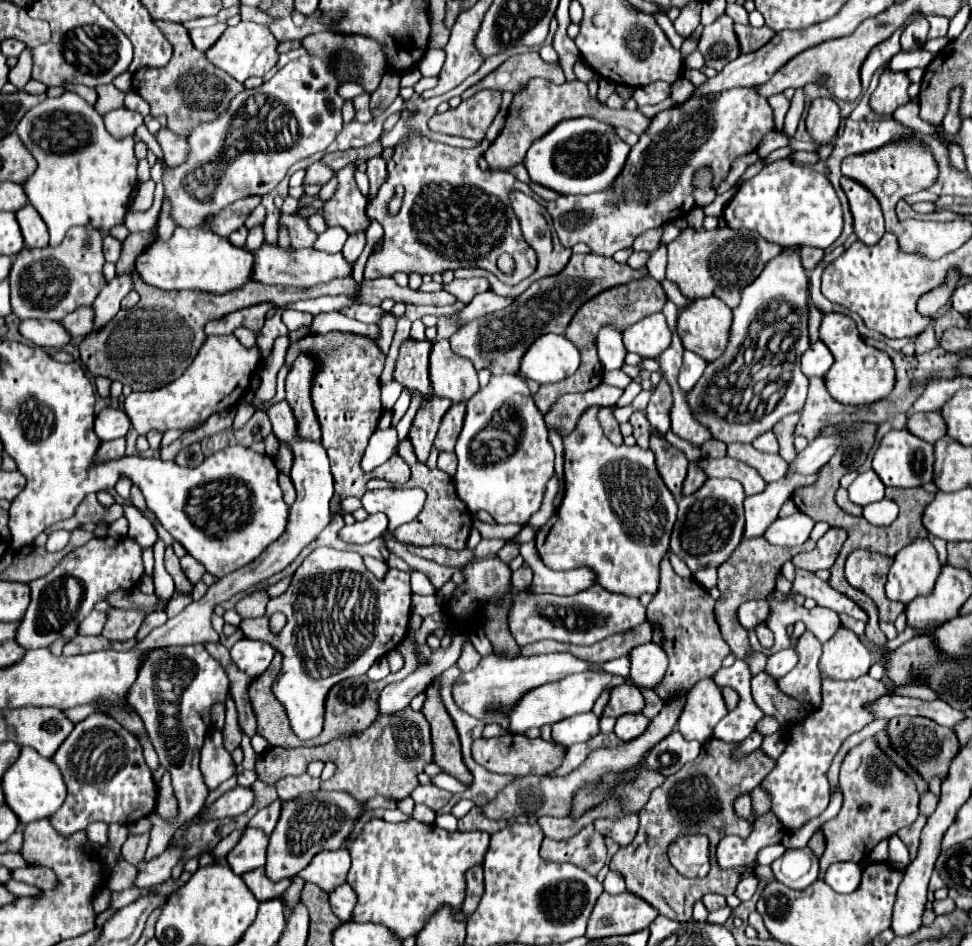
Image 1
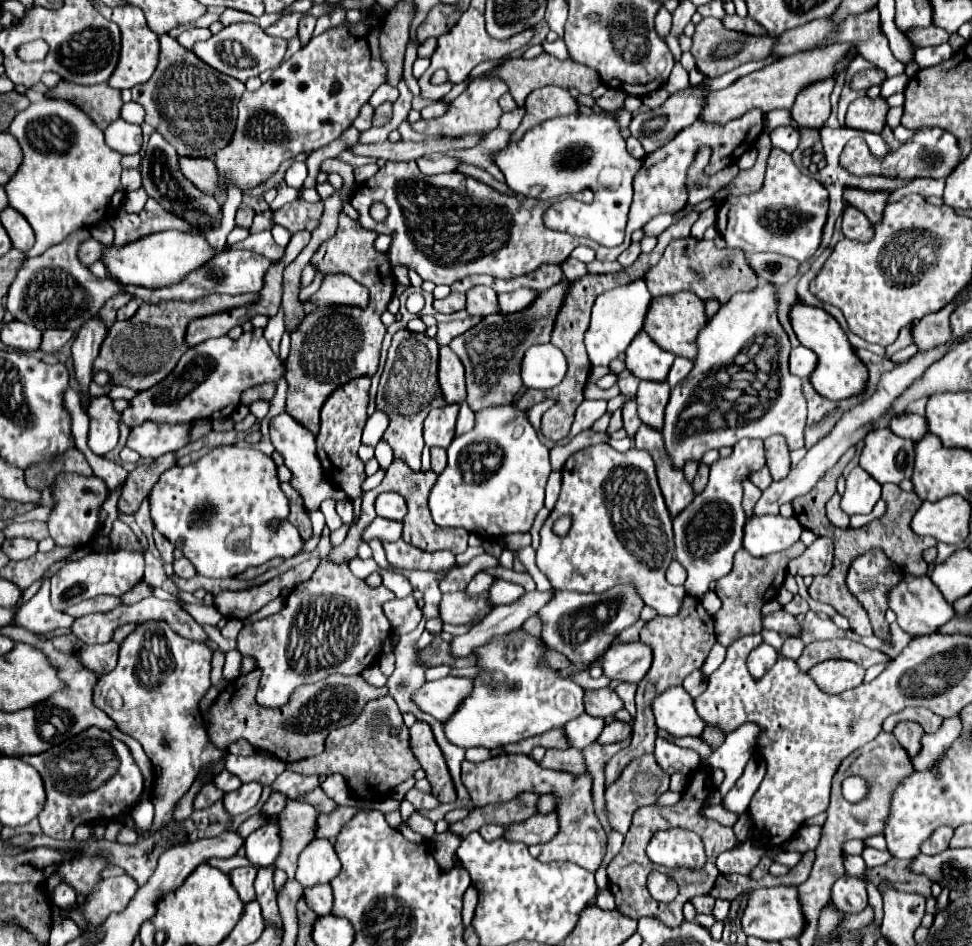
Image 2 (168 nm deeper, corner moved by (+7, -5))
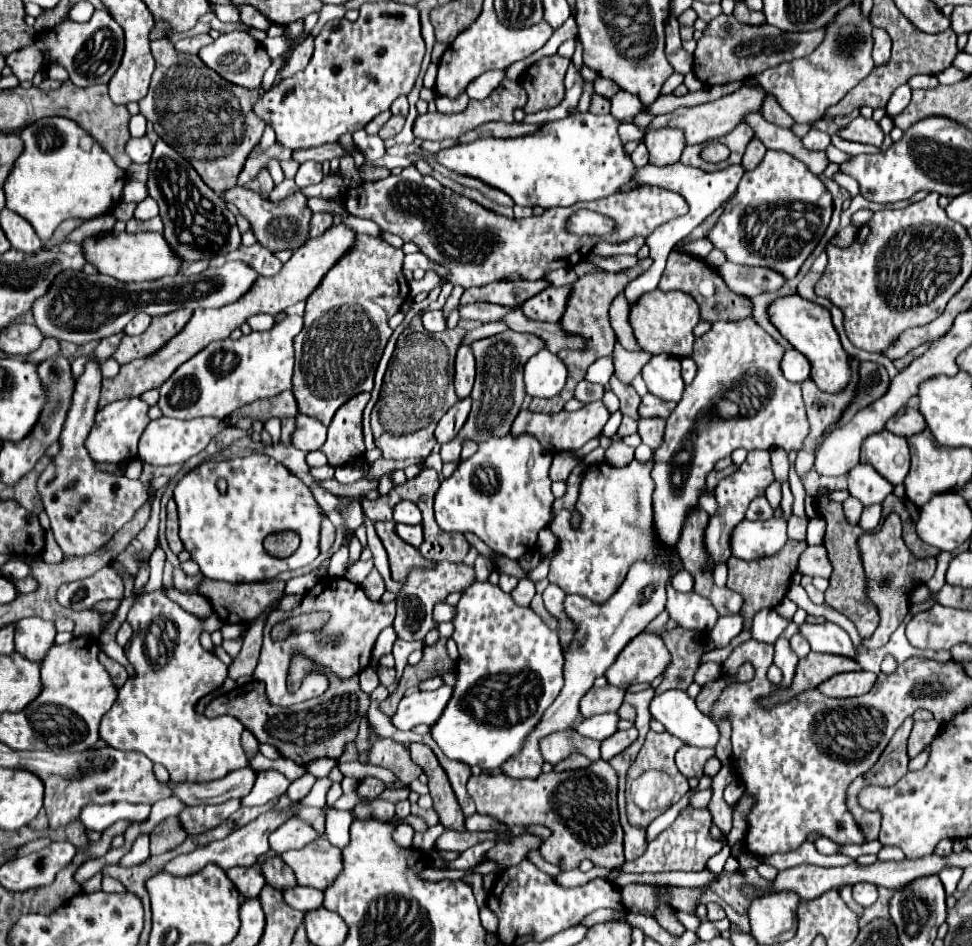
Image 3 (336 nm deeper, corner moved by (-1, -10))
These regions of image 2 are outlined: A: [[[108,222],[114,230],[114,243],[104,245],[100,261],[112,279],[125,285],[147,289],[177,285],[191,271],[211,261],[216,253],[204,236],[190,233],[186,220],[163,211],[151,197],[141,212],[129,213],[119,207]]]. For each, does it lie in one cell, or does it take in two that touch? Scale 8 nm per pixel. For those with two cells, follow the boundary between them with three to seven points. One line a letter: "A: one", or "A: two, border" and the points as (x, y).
A: two, border (188, 231), (174, 228), (164, 229), (143, 235), (122, 245), (114, 243)

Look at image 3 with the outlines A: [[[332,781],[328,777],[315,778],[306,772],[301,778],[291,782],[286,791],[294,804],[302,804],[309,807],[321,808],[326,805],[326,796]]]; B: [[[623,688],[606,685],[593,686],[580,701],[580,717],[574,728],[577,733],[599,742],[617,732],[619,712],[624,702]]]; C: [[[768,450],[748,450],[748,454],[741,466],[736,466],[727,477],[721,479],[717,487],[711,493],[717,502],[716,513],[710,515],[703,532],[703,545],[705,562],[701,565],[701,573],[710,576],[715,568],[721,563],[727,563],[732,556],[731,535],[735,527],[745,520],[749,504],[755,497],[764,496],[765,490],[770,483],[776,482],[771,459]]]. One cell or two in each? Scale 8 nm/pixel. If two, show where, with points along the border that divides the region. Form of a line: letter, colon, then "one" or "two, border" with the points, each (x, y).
A: two, border (316, 778), (309, 792), (297, 803)
B: two, border (616, 713), (606, 712), (581, 718)
C: one

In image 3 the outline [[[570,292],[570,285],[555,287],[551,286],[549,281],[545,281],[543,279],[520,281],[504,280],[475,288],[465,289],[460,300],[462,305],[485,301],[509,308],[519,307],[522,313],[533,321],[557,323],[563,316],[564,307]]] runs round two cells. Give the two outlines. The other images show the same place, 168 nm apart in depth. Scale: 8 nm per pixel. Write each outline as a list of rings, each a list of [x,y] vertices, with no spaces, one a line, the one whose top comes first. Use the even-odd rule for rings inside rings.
[[[520,280],[499,281],[487,285],[465,289],[461,295],[461,304],[468,305],[479,301],[496,303],[509,308],[518,308],[524,301],[530,299],[540,291],[550,287],[549,281]]]
[[[570,285],[550,286],[524,301],[519,308],[525,316],[533,321],[557,323],[563,316],[570,292]]]

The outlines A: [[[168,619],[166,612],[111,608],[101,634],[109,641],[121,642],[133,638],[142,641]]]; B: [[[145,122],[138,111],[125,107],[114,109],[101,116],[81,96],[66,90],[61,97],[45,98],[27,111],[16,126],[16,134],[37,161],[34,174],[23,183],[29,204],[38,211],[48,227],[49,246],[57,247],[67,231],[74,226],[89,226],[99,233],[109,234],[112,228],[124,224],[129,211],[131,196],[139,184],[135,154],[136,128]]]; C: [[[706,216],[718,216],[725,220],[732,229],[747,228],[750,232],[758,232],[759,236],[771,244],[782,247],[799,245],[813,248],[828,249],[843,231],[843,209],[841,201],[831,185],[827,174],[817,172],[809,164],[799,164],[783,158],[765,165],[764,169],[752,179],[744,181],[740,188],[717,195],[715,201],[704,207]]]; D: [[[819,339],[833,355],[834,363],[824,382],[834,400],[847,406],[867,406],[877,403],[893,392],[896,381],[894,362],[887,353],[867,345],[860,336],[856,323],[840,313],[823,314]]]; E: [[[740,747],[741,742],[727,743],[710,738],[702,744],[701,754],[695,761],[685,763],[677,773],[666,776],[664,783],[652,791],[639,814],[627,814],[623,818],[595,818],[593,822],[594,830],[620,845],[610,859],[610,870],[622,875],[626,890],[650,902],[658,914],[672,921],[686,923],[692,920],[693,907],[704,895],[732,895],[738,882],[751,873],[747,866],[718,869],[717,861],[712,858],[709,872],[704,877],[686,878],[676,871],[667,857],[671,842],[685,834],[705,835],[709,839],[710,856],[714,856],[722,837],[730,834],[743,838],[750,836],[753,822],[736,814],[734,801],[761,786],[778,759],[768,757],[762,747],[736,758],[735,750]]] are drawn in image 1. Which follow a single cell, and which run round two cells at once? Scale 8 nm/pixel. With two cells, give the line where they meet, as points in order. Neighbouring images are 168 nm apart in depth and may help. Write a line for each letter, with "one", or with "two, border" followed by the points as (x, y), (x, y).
A: two, border (148, 611), (139, 624), (135, 637)
B: two, border (102, 116), (101, 119), (104, 127), (115, 138), (121, 138), (129, 134), (133, 136)
C: two, border (738, 188), (725, 205), (722, 217)
D: one
E: two, border (639, 814), (638, 825), (633, 838), (630, 842), (620, 846)

